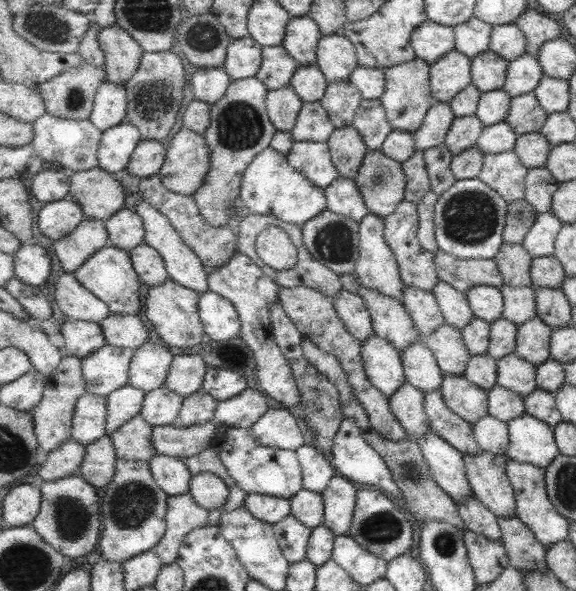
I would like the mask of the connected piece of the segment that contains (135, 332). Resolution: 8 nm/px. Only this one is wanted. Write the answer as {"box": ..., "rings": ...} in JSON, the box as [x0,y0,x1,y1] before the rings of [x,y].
{"box":[100,313,149,349],"rings":[[[111,313],[100,322],[107,344],[138,349],[149,340],[149,332],[137,315]]]}

